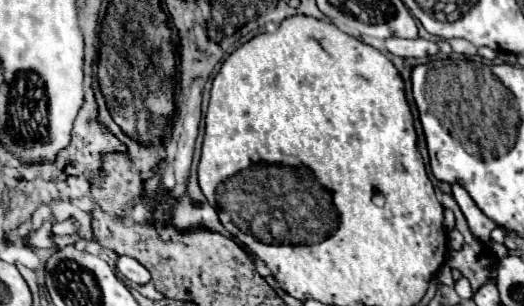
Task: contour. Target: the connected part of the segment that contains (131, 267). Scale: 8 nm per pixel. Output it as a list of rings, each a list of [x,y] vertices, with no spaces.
[[[120,255],[118,257],[118,263],[116,263],[116,269],[130,281],[138,283],[138,285],[144,285],[150,281],[150,271],[146,271],[146,267],[142,267],[142,263],[138,263],[136,259],[128,257],[128,255]]]

